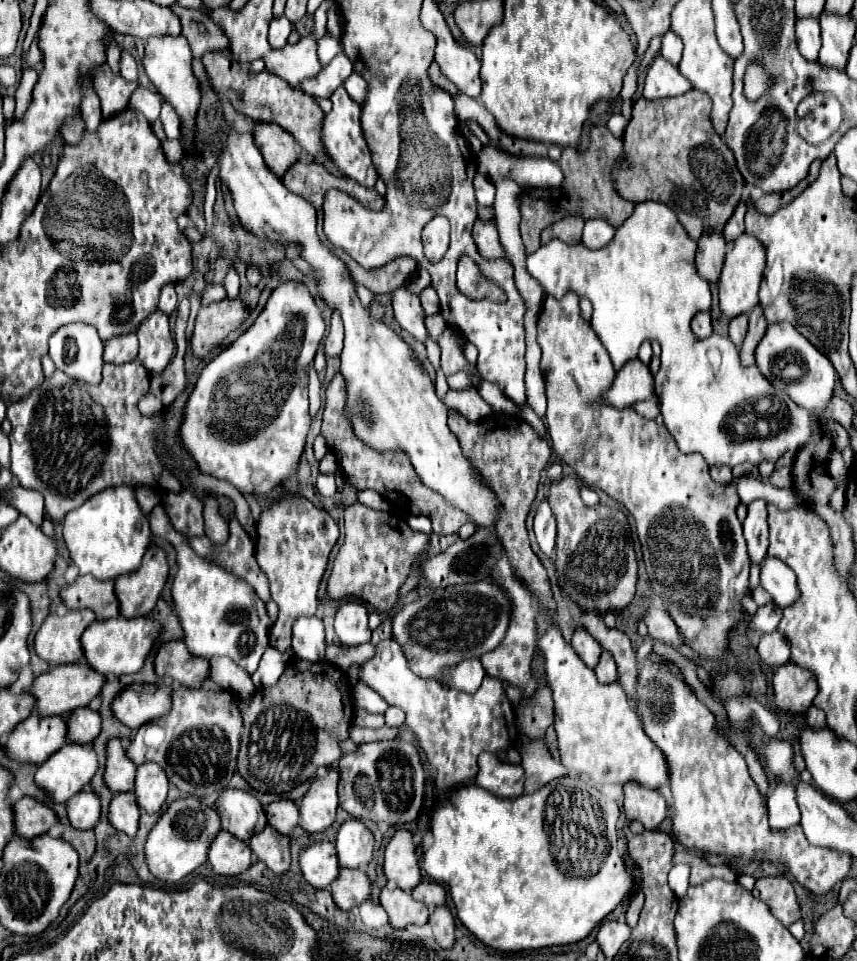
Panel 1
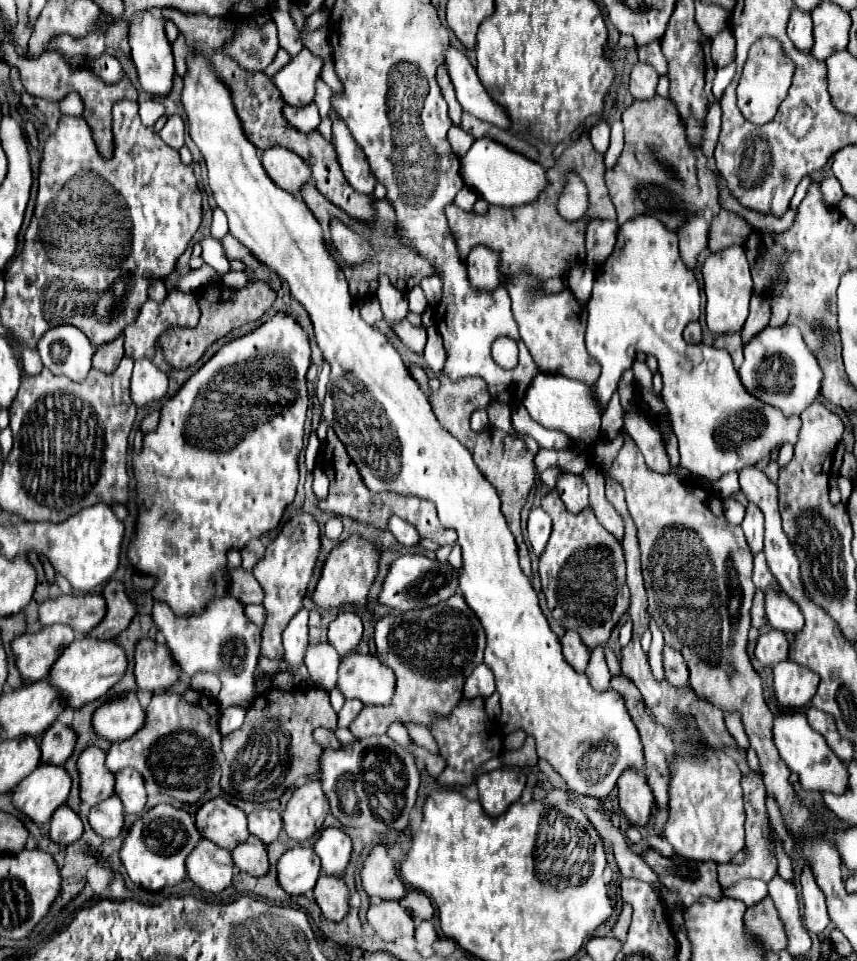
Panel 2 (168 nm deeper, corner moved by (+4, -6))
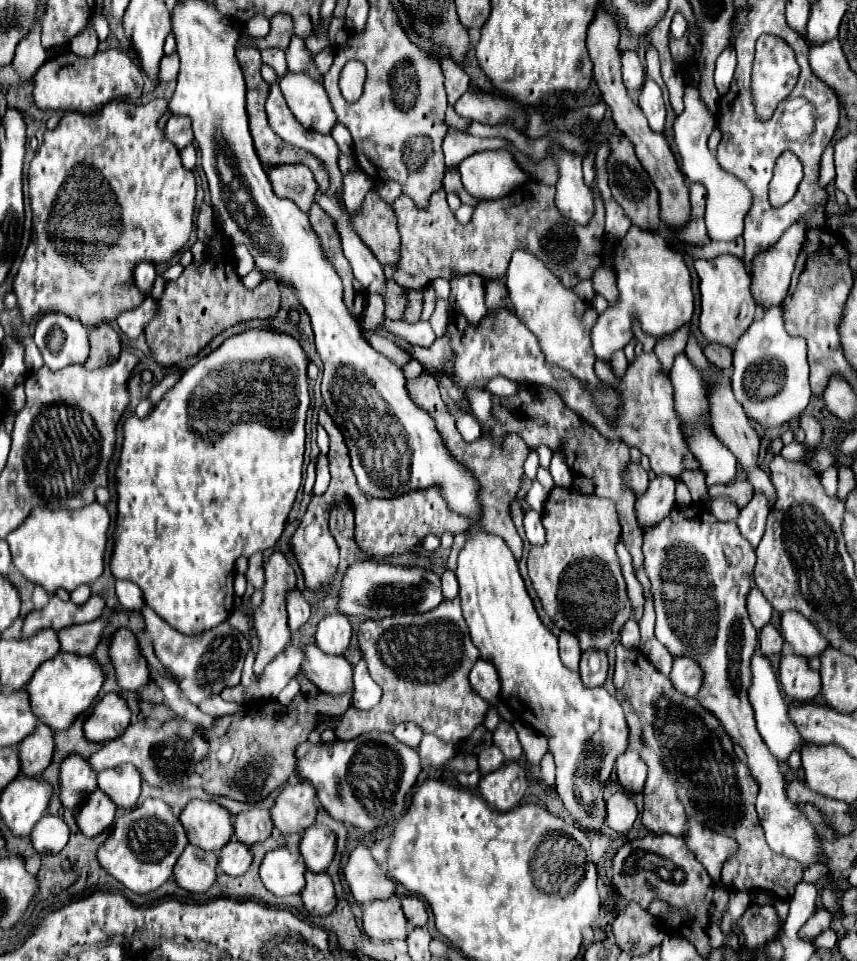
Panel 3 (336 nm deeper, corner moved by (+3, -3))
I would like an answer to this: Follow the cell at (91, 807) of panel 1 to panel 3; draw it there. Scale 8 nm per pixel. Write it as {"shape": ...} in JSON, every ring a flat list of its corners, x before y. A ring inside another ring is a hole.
{"shape":[[52,814,42,816,42,820,36,824,36,828,30,834,34,848,38,852,48,852,48,854,58,854,66,846,68,836,70,828,64,822,64,818]]}

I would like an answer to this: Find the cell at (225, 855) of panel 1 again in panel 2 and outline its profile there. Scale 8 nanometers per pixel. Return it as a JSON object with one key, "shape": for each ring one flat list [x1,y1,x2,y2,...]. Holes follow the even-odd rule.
{"shape":[[201,839,187,857,187,879,209,893,223,891,233,879,233,859,227,849]]}

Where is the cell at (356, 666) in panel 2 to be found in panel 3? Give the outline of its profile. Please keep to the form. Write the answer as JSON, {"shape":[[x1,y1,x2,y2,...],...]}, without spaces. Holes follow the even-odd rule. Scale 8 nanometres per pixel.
{"shape":[[316,644,304,646,304,652,306,662,302,664,302,670,322,692,342,696,352,690,354,666,344,656,326,654]]}

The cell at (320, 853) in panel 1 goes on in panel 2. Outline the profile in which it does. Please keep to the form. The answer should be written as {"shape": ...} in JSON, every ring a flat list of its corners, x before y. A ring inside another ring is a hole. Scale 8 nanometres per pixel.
{"shape":[[293,847,277,861,277,883,287,895,307,895,321,873,319,857,311,847]]}

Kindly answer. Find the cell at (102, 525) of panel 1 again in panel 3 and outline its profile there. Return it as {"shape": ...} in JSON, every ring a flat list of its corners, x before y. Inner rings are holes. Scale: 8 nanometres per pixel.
{"shape":[[94,502,80,510,34,508,24,524,6,536,12,562,28,580,44,586,48,592,64,588,68,592,82,584,96,582,104,572,104,554,108,542,110,514,106,506]]}

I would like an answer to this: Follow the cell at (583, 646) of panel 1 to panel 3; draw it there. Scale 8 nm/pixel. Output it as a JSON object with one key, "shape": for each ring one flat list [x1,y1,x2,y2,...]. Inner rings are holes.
{"shape":[[562,630,560,634,560,658,564,662,564,666,568,666,570,670,578,670,578,662,580,662,580,646,578,640,572,632]]}

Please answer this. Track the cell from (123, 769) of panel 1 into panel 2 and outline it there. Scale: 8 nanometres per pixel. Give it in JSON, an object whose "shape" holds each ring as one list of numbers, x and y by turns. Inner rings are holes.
{"shape":[[87,747,77,759,81,803,97,805,115,791,115,775,105,769,105,751]]}

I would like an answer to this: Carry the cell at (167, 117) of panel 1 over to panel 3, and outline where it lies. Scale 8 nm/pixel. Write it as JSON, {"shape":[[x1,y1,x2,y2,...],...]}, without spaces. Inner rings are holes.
{"shape":[[170,116,168,124,164,128,164,134,178,150,182,150,184,146,188,146,194,140,192,126,186,116]]}

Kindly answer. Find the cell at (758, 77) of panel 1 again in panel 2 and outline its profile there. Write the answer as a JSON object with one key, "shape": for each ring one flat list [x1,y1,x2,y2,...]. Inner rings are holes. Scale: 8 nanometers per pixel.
{"shape":[[771,37,757,39,749,49,749,57,737,87,737,105,743,117,755,125,769,123,775,117,781,101,787,97,793,73,795,73,795,63,785,55,777,39,771,39]]}

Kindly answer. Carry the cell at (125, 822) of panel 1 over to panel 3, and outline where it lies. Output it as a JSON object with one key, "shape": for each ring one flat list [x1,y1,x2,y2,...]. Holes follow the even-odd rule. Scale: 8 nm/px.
{"shape":[[92,792,76,814,76,822,86,836,98,836,114,822,116,804,102,792]]}

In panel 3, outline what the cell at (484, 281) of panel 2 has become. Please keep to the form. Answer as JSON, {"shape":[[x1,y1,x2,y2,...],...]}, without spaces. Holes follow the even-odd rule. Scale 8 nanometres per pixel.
{"shape":[[470,272,454,276,450,302,454,310,464,312,464,316,474,324,486,314,486,280,480,274]]}

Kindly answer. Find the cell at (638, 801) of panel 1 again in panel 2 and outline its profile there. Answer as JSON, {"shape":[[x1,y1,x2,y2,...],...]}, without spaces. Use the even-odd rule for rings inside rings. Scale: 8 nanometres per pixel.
{"shape":[[627,769,617,781,621,811,633,825,645,825,653,809,653,793,643,771]]}

